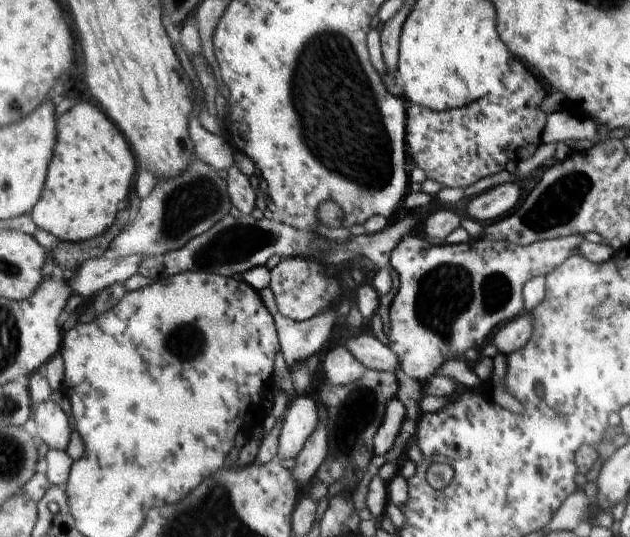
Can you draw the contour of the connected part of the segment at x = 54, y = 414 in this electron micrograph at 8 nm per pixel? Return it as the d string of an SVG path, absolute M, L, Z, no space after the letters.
M53 398L37 403L32 418L37 425L36 434L43 441L44 450L66 449L71 439L71 425L67 415Z

